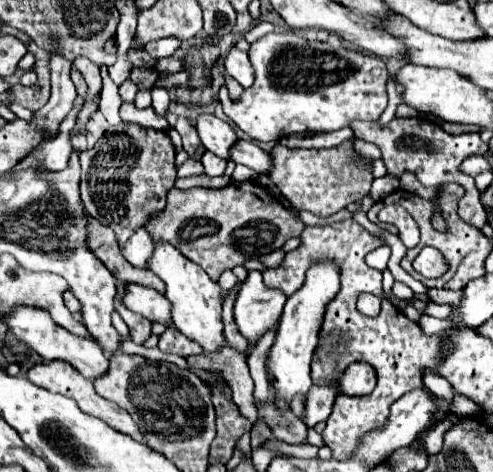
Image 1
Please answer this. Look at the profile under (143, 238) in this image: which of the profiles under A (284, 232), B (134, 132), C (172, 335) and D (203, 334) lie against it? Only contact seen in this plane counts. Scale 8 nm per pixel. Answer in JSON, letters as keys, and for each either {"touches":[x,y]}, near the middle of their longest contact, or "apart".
{"A":{"touches":[149,233]},"B":{"touches":[132,234]},"C":"apart","D":{"touches":[149,255]}}

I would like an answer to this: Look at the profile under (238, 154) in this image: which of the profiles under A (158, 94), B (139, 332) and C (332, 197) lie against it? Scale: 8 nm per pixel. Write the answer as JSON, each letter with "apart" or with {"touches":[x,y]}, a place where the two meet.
{"A":"apart","B":"apart","C":{"touches":[270,168]}}

